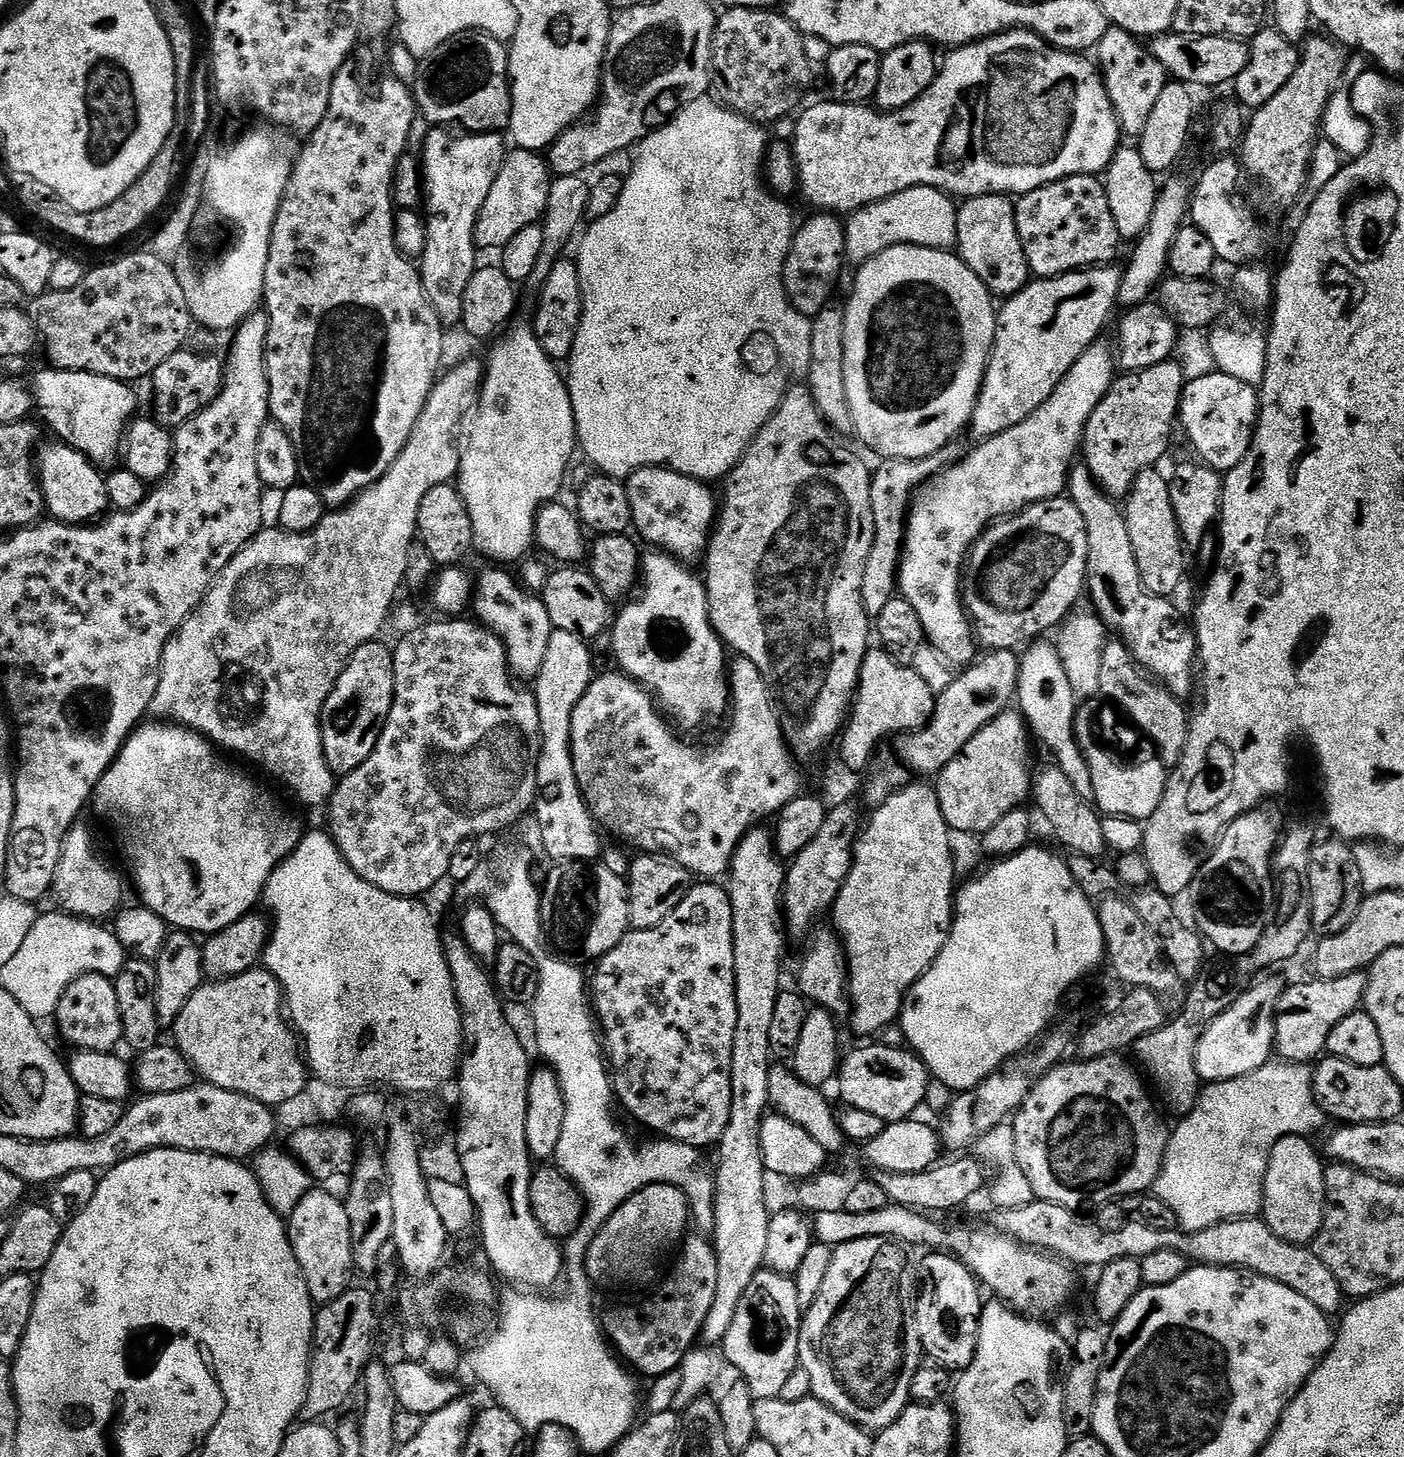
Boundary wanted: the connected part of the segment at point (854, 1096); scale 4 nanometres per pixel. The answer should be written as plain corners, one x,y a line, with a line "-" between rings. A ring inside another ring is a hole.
872,1044
869,1048
856,1048
843,1057
838,1069
838,1085
847,1107
866,1110
866,1114
875,1114
887,1123
896,1124
909,1119
915,1113
912,1111
925,1103
929,1070
915,1052
901,1048

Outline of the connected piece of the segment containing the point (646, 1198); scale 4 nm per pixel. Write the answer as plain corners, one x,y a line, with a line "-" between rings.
652,1184
644,1188
622,1202
590,1242
584,1258
589,1281
599,1286
611,1280
616,1284
640,1284
650,1279
660,1252
671,1244
679,1245
689,1231
688,1224
690,1228
690,1205
682,1189
673,1184

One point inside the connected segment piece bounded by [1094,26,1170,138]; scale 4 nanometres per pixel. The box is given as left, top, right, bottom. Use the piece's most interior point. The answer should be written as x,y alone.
1134,79

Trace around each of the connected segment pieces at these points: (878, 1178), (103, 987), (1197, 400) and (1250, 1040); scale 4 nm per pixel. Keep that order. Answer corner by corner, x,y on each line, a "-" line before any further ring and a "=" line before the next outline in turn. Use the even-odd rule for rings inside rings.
969,1155
970,1157
963,1156
948,1158
952,1159
948,1161
945,1159
924,1172
914,1174
894,1174
890,1170
872,1168
870,1178
874,1182
878,1182
878,1186
882,1186
882,1190
886,1190
886,1198
893,1204
903,1208
912,1208
915,1212
925,1214
950,1212
954,1208
962,1207
971,1196
978,1195
980,1187
984,1184
985,1165
971,1155
-
960,1158
961,1160
956,1160
=
82,974
66,986
62,1002
54,1017
60,1036
71,1047
86,1052
110,1052
122,1040
122,1014
118,1010
118,990
113,977
102,974
=
1211,370
1205,376
1196,376
1184,385
1184,393
1180,395
1179,427
1184,427
1192,448
1199,459
1208,467
1226,474
1246,454
1252,445
1252,435
1256,433
1256,417
1260,415
1260,397
1257,389
1246,382
1238,382
1238,378
1230,378
1230,374
1219,370
=
1268,974
1257,982
1253,988
1248,988
1237,995
1236,1000
1225,1012
1218,1014
1214,1022
1210,1022
1208,1029
1202,1034
1202,1038
1196,1047
1196,1069
1201,1081
1208,1084
1217,1084
1219,1080
1233,1080
1242,1074
1250,1074
1258,1070
1264,1064
1273,1059
1276,1047
1276,1007
1280,1004
1280,999
1286,987
1285,981
1280,981
1278,977

